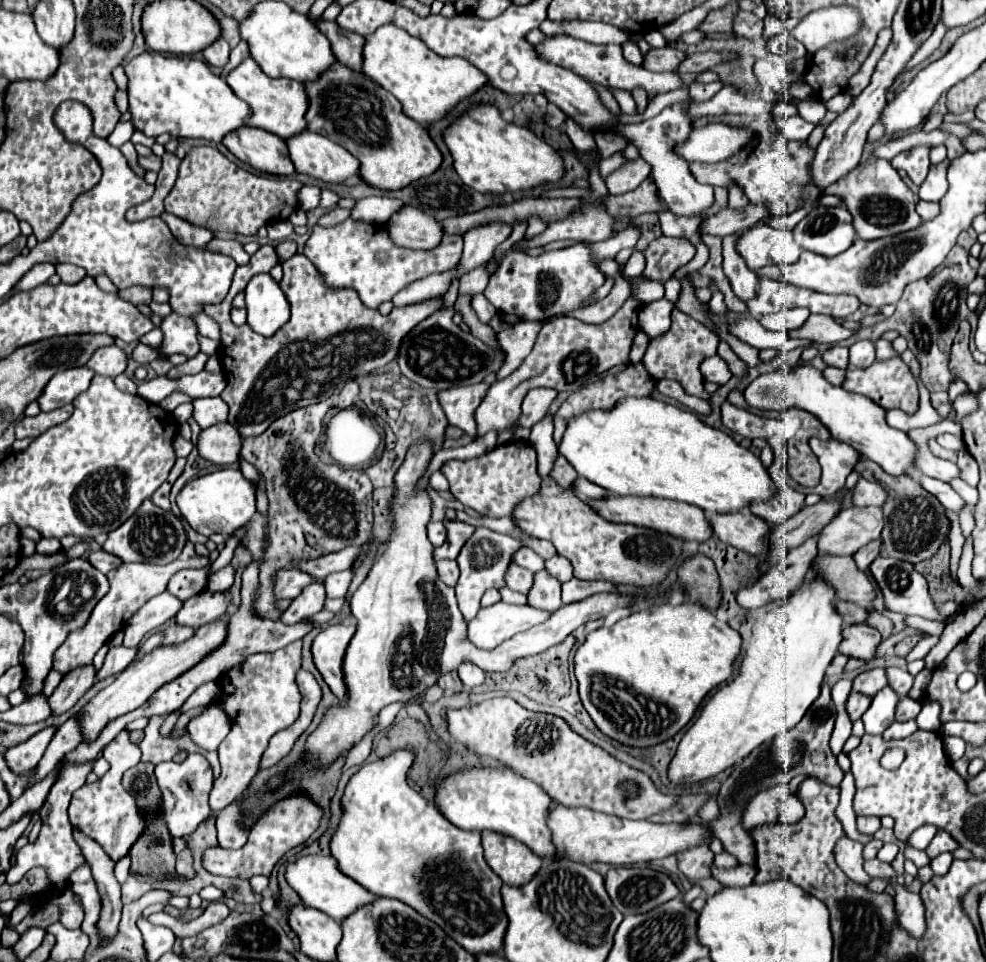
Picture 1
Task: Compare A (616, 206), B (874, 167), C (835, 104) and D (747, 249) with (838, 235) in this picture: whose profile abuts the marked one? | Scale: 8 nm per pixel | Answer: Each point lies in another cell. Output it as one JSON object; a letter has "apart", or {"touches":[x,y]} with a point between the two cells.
{"A":"apart","B":{"touches":[852,219]},"C":"apart","D":{"touches":[795,241]}}

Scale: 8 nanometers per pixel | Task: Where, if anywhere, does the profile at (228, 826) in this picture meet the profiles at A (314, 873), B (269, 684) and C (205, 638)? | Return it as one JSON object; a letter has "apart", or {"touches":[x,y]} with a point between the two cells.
{"A":"apart","B":{"touches":[225,807]},"C":"apart"}

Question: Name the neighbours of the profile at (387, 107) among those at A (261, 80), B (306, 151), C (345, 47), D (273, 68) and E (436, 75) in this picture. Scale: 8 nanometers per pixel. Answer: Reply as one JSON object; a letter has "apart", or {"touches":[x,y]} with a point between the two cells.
{"A":{"touches":[307,107]},"B":{"touches":[340,145]},"C":{"touches":[348,66]},"D":{"touches":[321,73]},"E":{"touches":[395,98]}}

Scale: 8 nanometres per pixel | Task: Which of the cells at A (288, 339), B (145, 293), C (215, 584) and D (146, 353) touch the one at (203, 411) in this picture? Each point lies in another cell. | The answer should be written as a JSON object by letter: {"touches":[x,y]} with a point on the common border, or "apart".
{"A":{"touches":[227,406]},"B":"apart","C":"apart","D":"apart"}

